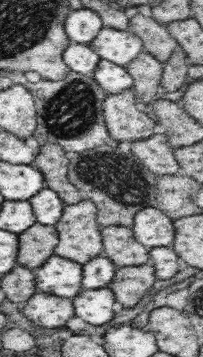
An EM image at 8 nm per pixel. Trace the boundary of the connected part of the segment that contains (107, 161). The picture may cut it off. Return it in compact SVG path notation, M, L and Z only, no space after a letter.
M120 142L117 147L103 145L81 152L69 152L69 168L68 177L69 181L73 183L82 192L80 195L83 198L91 198L97 208L99 208L99 224L102 227L106 226L133 226L133 218L141 208L153 206L155 204L155 184L159 180L159 175L151 172L142 162L138 159L131 150L132 142Z

